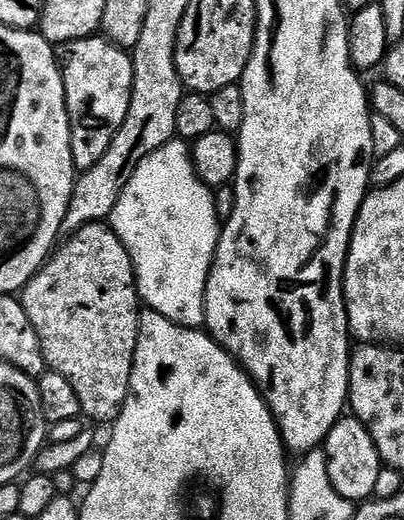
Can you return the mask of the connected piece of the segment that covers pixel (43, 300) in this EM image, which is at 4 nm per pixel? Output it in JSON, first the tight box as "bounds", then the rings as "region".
{"bounds":[19,224,143,423],"region":[[[93,224],[97,225],[83,226],[61,250],[58,248],[38,268],[35,276],[21,290],[19,300],[27,311],[27,319],[31,319],[31,327],[35,327],[35,335],[39,335],[39,347],[46,366],[71,383],[75,395],[79,395],[81,400],[82,414],[93,421],[112,423],[116,421],[129,393],[129,376],[143,305],[139,300],[131,255],[127,255],[123,243],[108,224]]]}

